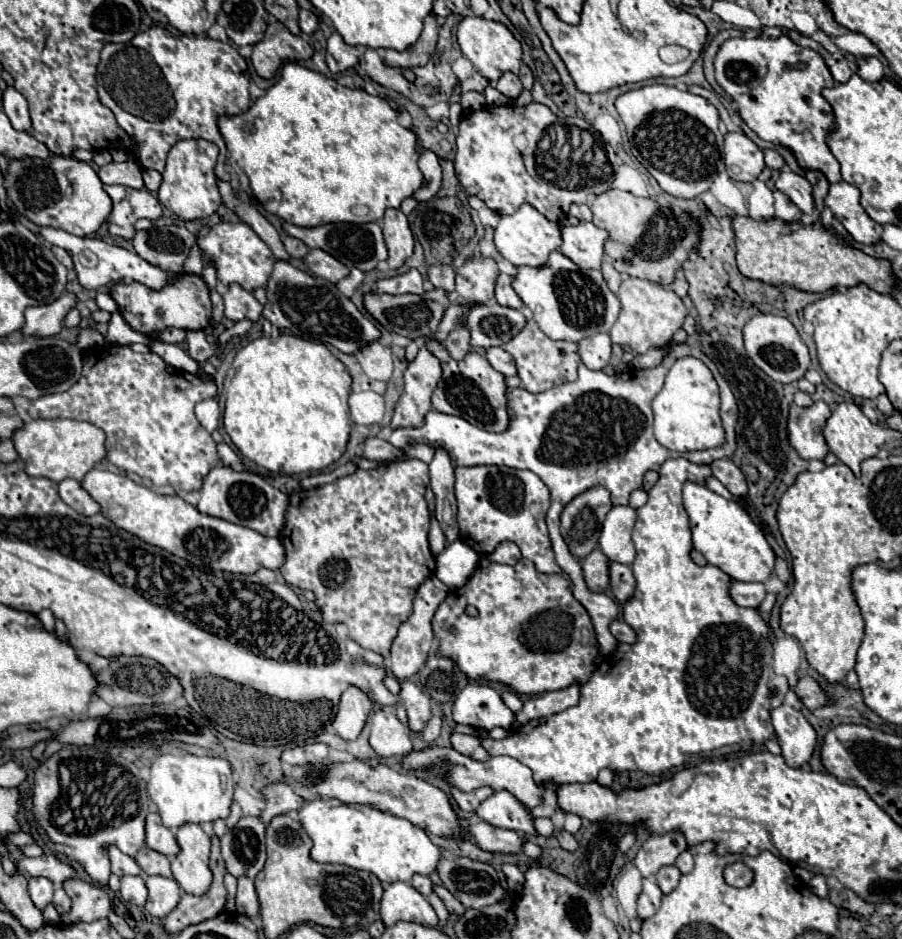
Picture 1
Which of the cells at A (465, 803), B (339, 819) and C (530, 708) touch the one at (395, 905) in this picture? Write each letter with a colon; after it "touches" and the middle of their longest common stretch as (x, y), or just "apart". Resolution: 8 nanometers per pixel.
A: apart
B: touches (398, 881)
C: apart

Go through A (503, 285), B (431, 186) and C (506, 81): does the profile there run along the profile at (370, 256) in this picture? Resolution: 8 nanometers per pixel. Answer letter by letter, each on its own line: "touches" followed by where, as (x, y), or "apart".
A: apart
B: apart
C: apart

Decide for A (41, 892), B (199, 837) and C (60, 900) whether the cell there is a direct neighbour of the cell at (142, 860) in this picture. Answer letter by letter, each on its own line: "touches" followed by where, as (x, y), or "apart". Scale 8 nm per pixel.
A: apart
B: touches (170, 868)
C: apart

